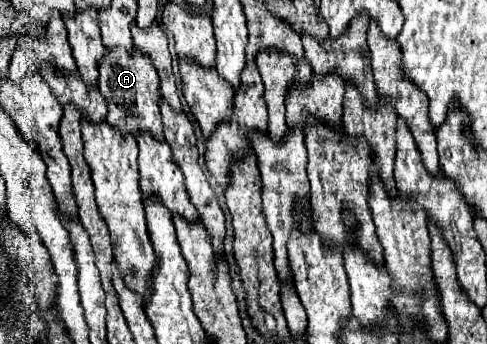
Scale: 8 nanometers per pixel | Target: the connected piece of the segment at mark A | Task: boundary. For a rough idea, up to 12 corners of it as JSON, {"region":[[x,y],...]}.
{"region":[[107,51],[107,123],[163,141],[159,77],[141,51]]}

